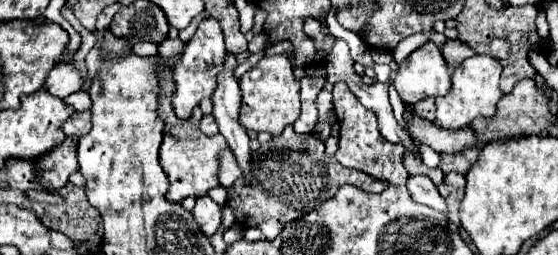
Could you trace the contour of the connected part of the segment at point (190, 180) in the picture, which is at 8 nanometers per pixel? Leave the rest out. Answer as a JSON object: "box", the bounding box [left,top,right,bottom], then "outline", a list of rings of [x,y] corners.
{"box":[160,77,218,201],"outline":[[[170,77],[162,79],[162,93],[160,93],[160,117],[164,119],[164,141],[160,145],[160,165],[166,171],[170,179],[170,189],[166,197],[170,201],[182,201],[184,197],[202,197],[212,187],[218,185],[218,165],[216,165],[216,151],[206,149],[206,135],[200,131],[200,119],[202,111],[196,109],[190,117],[190,121],[182,121],[176,117],[174,107],[168,99],[174,97],[176,83]]]}

